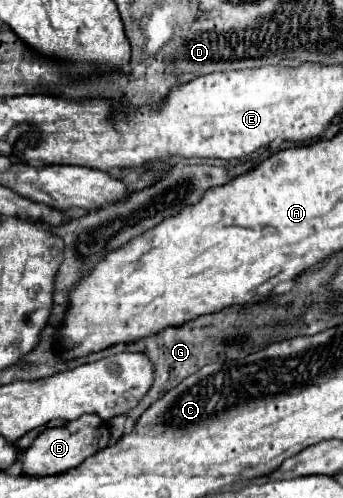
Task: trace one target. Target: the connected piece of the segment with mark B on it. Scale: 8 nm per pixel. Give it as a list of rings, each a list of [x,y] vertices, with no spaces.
[[[82,416],[74,422],[68,422],[62,428],[46,428],[32,446],[22,456],[22,472],[30,472],[30,476],[54,476],[58,472],[66,472],[82,464],[82,460],[90,458],[94,452],[100,452],[110,444],[110,434],[102,418],[98,416]]]

